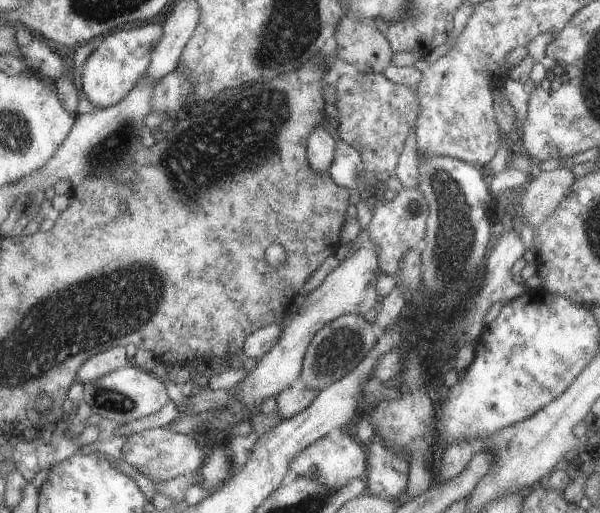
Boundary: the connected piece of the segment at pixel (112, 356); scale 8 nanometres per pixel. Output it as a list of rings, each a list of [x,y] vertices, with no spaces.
[[[116,346],[116,348],[110,348],[110,350],[104,350],[92,358],[88,358],[78,370],[76,370],[76,380],[82,384],[86,380],[98,380],[100,376],[104,376],[106,372],[112,372],[116,368],[122,368],[128,360],[126,356],[126,348],[122,346]]]

